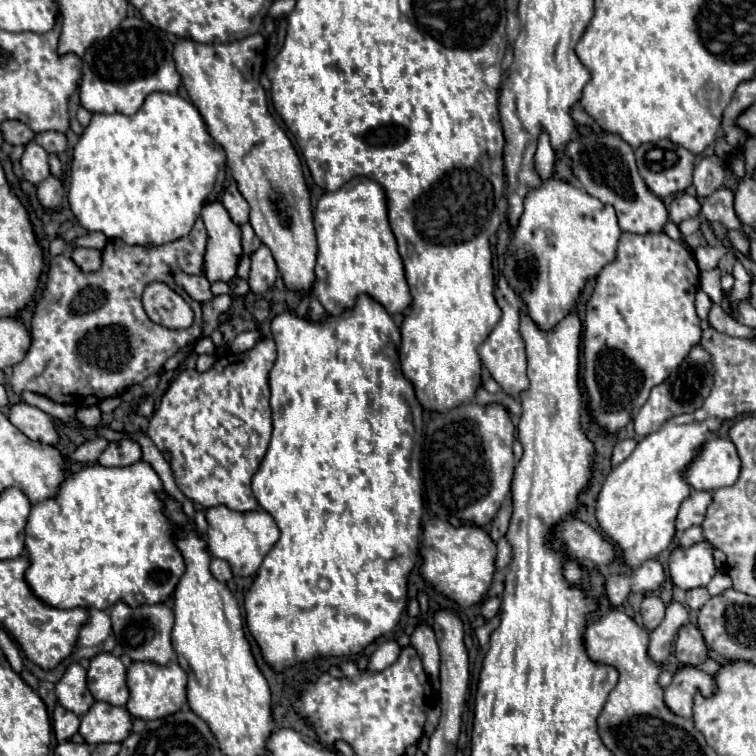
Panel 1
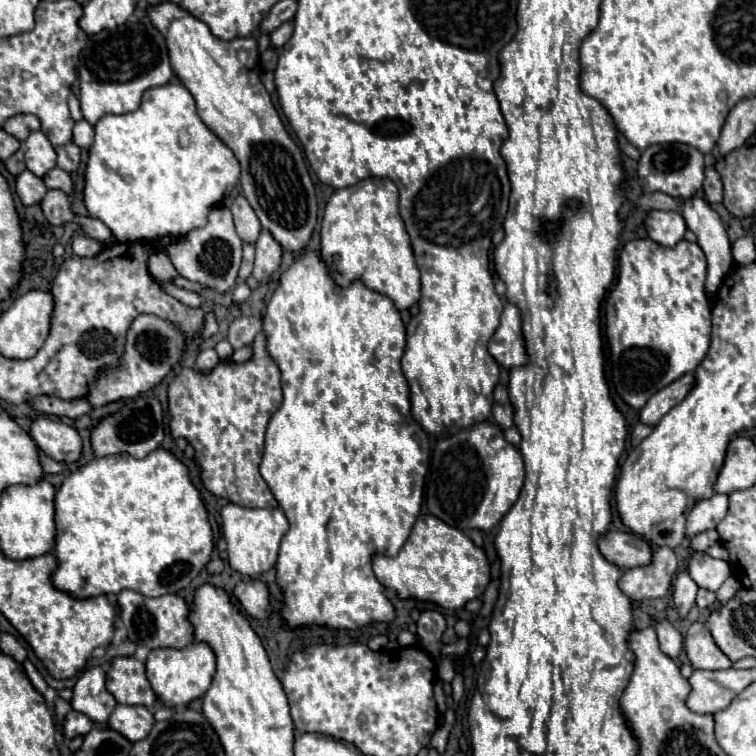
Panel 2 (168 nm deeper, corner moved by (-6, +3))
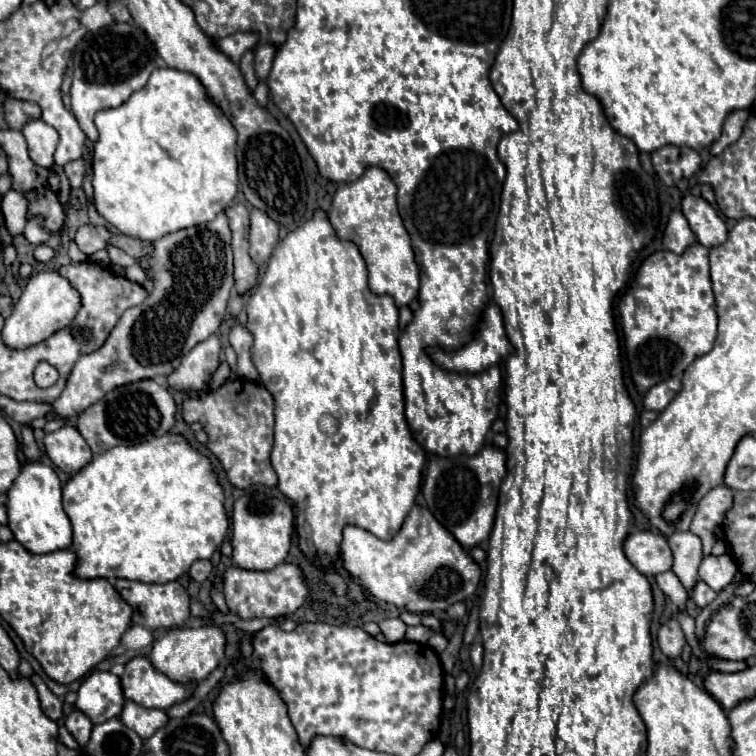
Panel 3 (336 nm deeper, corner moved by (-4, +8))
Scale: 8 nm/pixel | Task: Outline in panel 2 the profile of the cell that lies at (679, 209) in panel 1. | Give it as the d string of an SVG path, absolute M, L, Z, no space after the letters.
M692 197L682 203L682 217L690 231L698 237L698 245L708 259L706 291L716 293L726 273L732 269L732 253L726 229L722 227L720 215L702 197Z

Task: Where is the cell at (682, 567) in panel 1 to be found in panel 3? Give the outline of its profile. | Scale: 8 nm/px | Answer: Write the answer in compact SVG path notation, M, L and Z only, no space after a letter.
M730 554L722 556L708 556L700 564L700 580L704 580L712 590L720 592L724 586L728 586L738 570L736 560L732 560Z

